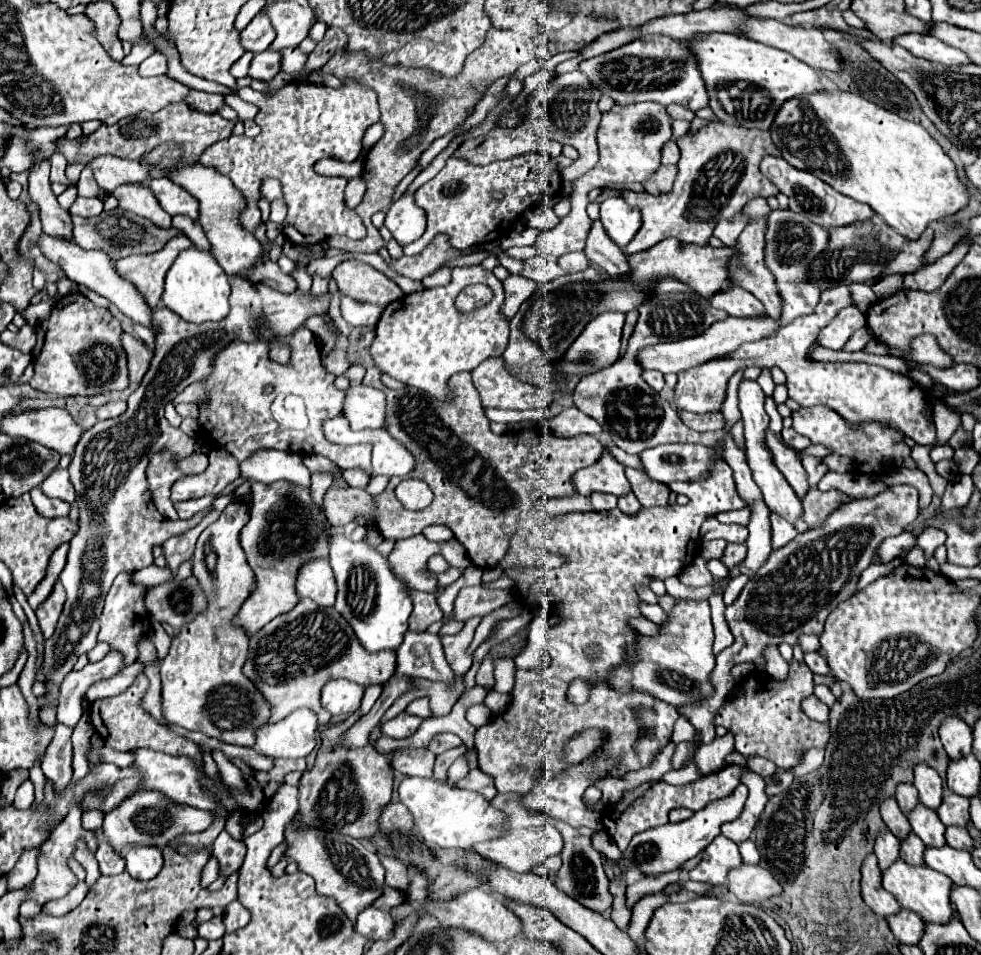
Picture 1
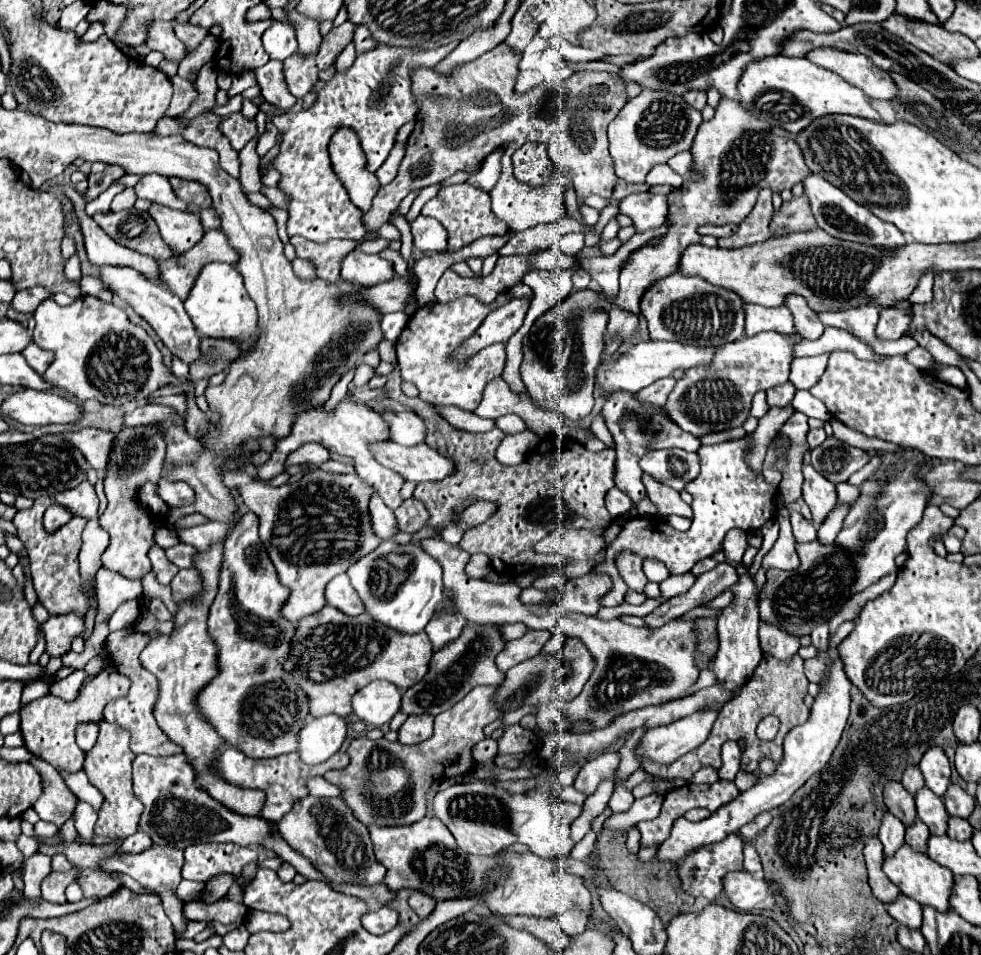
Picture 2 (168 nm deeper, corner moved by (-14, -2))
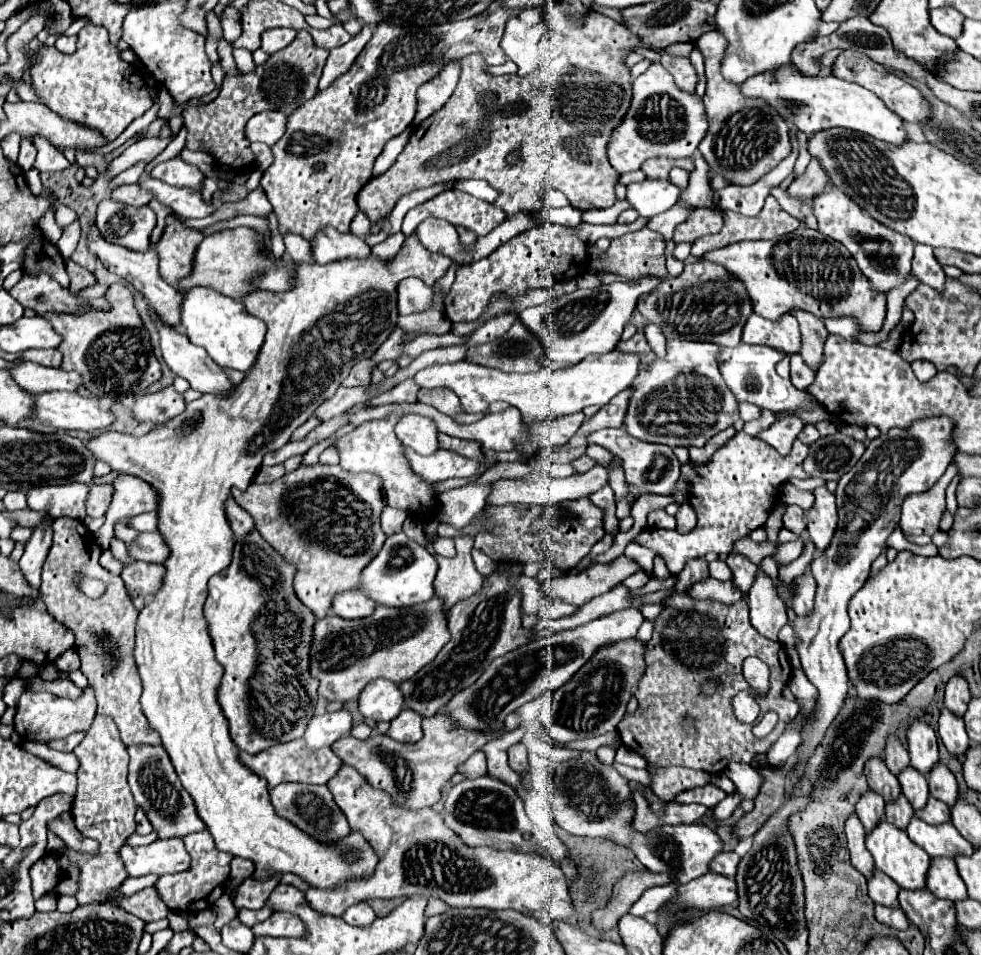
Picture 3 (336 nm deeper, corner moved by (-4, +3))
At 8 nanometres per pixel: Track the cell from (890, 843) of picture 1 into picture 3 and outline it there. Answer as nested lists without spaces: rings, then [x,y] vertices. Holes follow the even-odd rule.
[[[868,789],[856,803],[856,813],[858,813],[864,829],[872,831],[878,825],[878,821],[884,819],[884,799],[878,793]]]

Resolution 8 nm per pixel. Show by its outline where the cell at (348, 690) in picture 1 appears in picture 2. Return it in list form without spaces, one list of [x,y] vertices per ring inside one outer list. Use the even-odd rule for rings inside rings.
[[[374,680],[368,686],[360,688],[350,704],[352,704],[352,712],[372,724],[372,726],[382,726],[386,722],[392,720],[392,716],[400,710],[400,690],[384,680]]]

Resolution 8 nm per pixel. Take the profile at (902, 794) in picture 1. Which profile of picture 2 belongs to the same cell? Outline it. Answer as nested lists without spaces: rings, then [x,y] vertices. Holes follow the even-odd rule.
[[[908,768],[904,772],[904,778],[902,778],[902,784],[906,786],[906,790],[914,796],[916,790],[922,790],[924,788],[924,778],[922,778],[922,772],[918,768]]]

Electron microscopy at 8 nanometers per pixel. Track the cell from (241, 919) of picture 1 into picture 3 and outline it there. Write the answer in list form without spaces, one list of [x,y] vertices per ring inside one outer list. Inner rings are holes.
[[[276,911],[268,921],[258,923],[252,927],[256,935],[270,935],[270,937],[304,937],[306,927],[302,919],[288,911]]]

